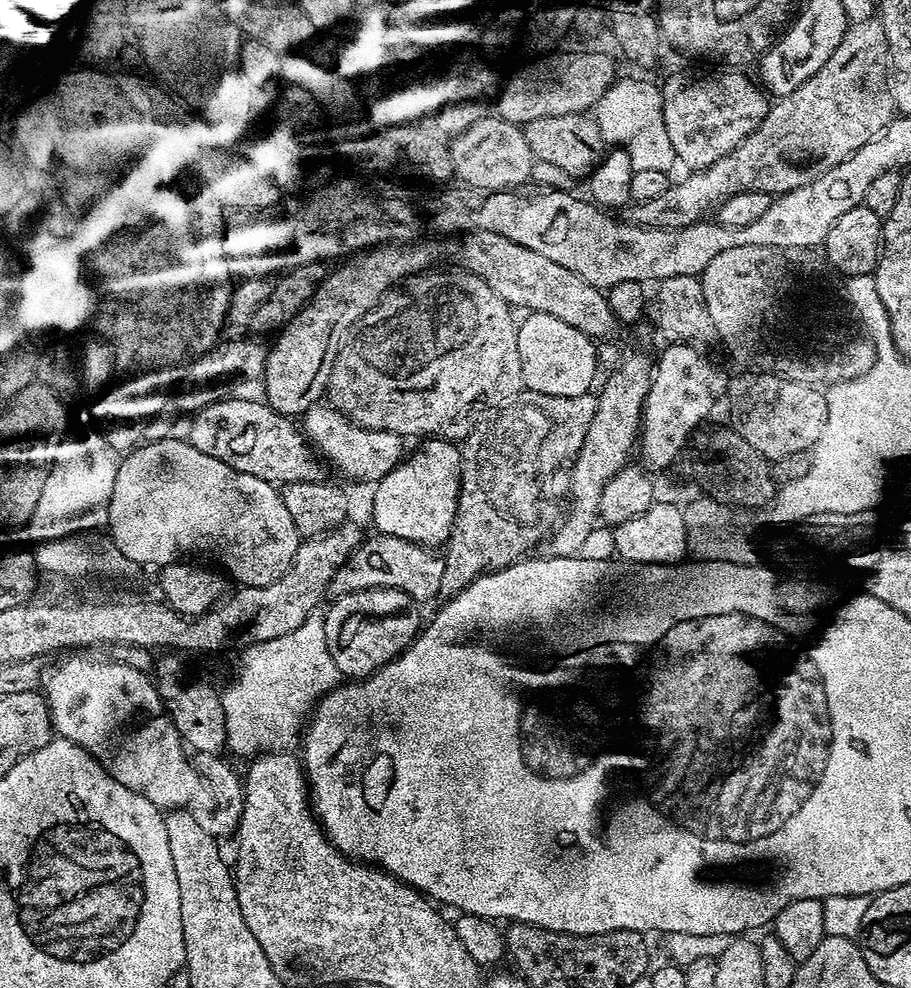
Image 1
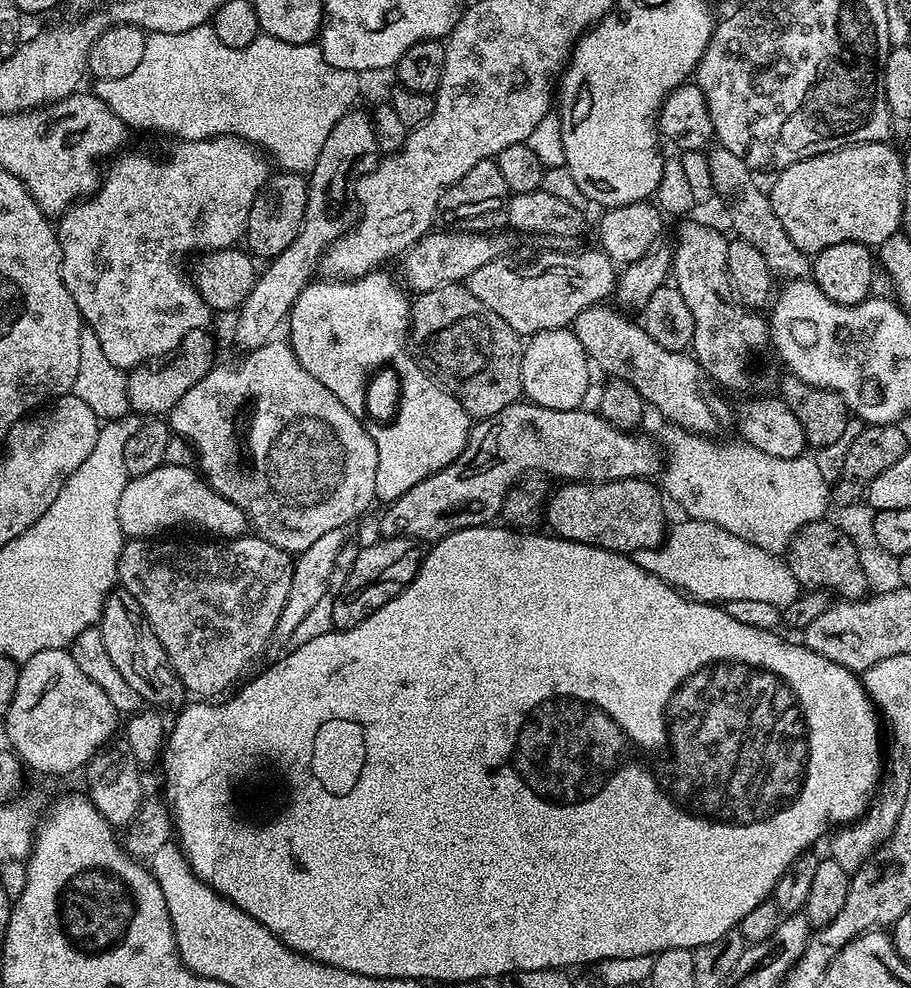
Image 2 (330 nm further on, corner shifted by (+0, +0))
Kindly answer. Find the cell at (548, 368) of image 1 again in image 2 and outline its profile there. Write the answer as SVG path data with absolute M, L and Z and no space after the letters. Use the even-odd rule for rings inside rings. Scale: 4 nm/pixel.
M571 327L536 332L523 345L523 350L520 387L531 403L554 410L570 410L583 405L584 395L588 392L590 357Z

